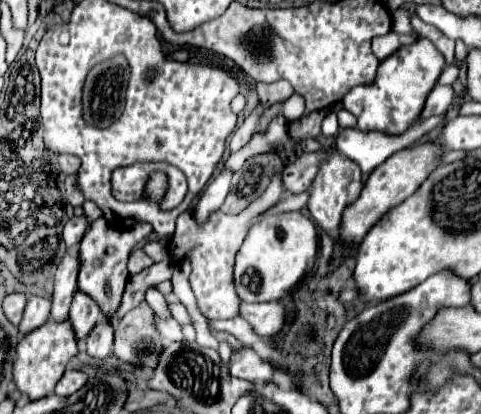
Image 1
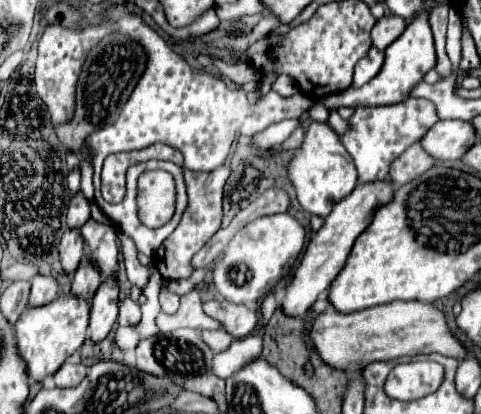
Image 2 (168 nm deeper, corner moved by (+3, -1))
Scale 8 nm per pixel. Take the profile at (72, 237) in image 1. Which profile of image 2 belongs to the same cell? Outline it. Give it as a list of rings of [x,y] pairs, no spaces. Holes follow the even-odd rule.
[[[77,192],[71,198],[71,204],[69,204],[67,226],[69,228],[81,228],[89,218],[91,218],[91,214],[89,214],[89,200],[81,192]]]

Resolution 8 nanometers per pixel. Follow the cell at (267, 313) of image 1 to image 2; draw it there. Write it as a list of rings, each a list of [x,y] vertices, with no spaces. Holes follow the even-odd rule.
[[[211,300],[203,304],[203,310],[207,316],[215,318],[221,324],[221,328],[229,332],[233,338],[249,336],[259,324],[257,310],[243,304],[233,304],[227,300]]]

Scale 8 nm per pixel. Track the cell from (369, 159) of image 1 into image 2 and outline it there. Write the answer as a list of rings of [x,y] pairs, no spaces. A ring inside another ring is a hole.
[[[331,110],[331,112],[329,112],[329,120],[327,120],[327,122],[331,124],[331,128],[333,128],[339,136],[349,128],[347,120],[343,120],[343,118],[339,116],[339,112],[337,112],[337,110]]]

